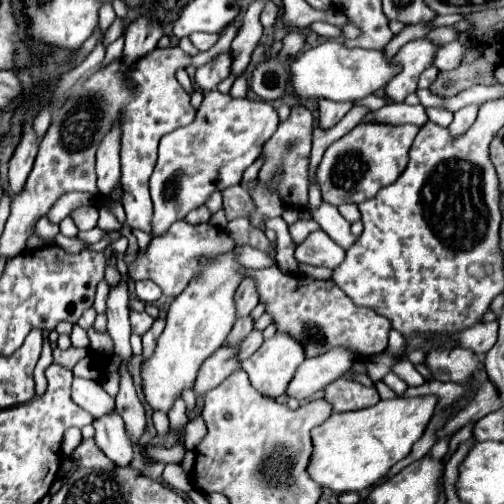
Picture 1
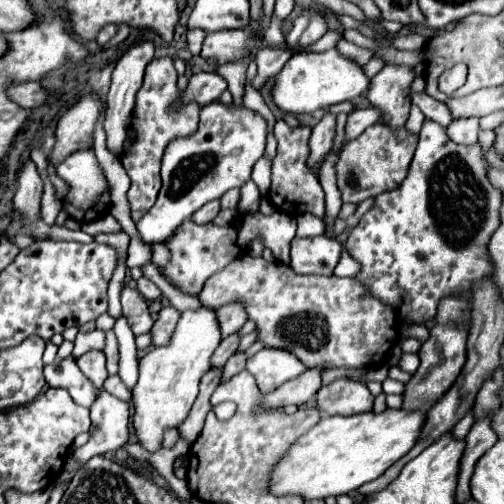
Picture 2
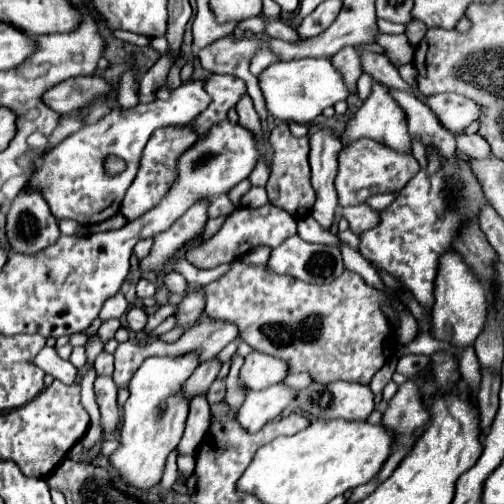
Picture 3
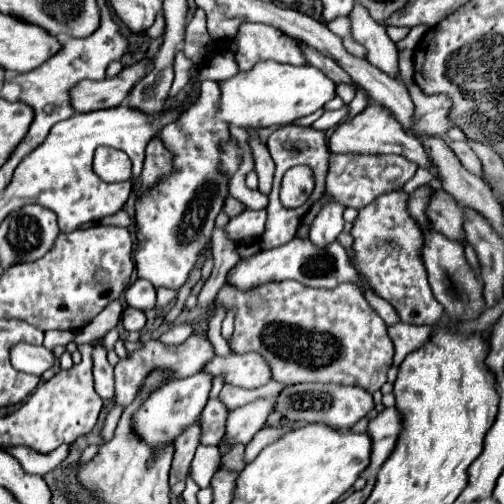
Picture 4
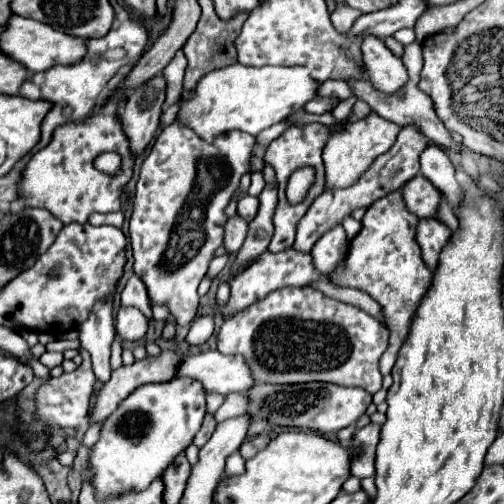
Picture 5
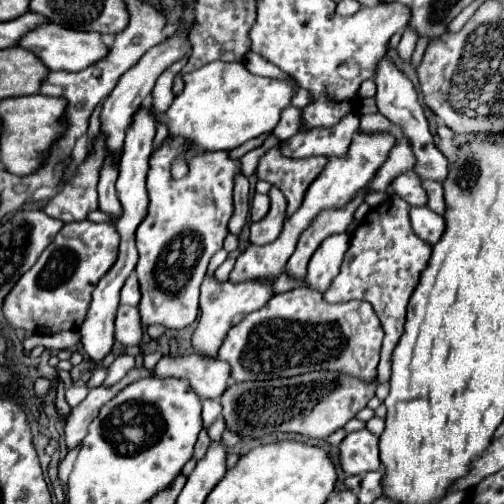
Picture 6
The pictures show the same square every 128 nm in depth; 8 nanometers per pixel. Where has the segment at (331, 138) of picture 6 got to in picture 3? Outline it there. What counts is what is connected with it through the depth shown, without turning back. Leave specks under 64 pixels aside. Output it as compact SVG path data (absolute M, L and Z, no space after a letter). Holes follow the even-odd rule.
M344 46L338 54L332 56L332 62L334 62L336 68L340 68L340 72L344 74L344 80L348 82L350 92L354 94L356 92L356 80L362 74L358 50L354 46Z

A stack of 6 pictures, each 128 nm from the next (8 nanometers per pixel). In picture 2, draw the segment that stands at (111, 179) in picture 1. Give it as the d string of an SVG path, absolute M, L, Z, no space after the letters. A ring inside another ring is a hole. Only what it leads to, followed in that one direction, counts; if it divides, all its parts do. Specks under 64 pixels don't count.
M140 40L138 44L130 46L122 54L122 58L116 62L116 68L112 72L112 84L110 84L110 92L106 98L108 110L106 110L106 118L104 118L104 130L106 130L106 148L114 156L122 154L126 130L128 130L128 122L130 122L130 112L132 112L134 102L136 102L136 92L140 90L144 68L152 58L154 58L154 42L152 40Z

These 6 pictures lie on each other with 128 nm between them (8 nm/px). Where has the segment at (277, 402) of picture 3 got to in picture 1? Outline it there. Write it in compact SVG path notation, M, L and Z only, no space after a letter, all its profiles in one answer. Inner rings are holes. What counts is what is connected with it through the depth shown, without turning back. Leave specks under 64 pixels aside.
M332 348L332 352L326 352L324 356L306 358L288 386L288 396L294 396L296 400L312 398L332 380L344 376L352 368L356 356L356 352L348 352L346 348Z

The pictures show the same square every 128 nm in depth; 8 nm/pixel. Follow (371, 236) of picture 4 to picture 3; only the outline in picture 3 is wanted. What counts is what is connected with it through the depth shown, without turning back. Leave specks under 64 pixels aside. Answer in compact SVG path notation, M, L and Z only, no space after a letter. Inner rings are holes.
M366 204L352 206L352 208L338 208L336 214L350 222L350 230L354 234L362 234L364 230L374 228L378 224L378 212L370 210Z

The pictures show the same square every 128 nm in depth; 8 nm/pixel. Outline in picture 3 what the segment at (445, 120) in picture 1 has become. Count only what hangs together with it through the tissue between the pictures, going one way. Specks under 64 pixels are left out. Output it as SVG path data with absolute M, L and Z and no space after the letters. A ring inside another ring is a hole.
M358 50L360 52L360 58L362 58L362 66L368 74L372 74L374 80L382 82L384 86L388 88L394 88L394 90L404 90L404 92L410 92L412 96L416 96L418 100L422 100L422 92L410 84L406 84L398 70L390 64L390 60L382 54L372 54L372 52L364 52L364 50Z

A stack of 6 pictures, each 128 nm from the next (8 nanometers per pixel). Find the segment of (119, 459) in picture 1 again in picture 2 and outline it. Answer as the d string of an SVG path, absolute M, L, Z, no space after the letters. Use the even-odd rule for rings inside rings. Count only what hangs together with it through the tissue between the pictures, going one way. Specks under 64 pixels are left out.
M100 388L96 404L90 408L90 440L76 448L72 456L83 466L92 456L116 452L130 438L130 406Z

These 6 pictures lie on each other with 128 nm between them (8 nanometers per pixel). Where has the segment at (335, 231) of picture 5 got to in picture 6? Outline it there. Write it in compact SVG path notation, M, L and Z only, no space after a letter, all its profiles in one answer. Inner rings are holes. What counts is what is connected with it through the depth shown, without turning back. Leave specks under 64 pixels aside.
M342 232L326 238L318 246L318 250L310 258L308 274L306 274L306 282L310 288L324 292L330 286L336 272L340 272L340 264L348 250L348 244L350 244L350 236Z

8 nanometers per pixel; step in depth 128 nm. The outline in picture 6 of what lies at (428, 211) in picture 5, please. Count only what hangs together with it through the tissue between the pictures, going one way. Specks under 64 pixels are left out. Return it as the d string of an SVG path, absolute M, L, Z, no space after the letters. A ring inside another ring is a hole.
M410 170L406 174L400 174L392 182L392 190L398 196L402 196L410 206L426 206L426 202L428 202L428 196L422 188L422 180L414 170Z

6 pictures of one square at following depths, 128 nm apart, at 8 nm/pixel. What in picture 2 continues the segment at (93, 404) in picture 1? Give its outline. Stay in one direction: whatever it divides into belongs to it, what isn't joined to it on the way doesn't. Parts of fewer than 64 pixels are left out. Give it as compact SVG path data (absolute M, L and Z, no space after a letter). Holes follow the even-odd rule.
M54 360L44 366L44 378L50 386L68 388L72 400L84 408L90 408L96 402L98 388L80 372L76 360Z

